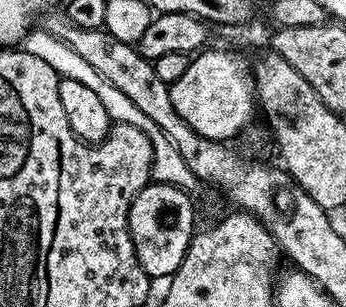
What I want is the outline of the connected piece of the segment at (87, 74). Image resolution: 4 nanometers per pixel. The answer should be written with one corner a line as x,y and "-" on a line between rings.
45,29
27,31
24,36
24,49
28,53
32,53
32,57
40,57
40,61
52,65
52,69
61,78
80,81
80,85
88,85
88,89
92,89
92,93
96,93
96,97
100,97
100,101
104,101
104,109
108,109
114,123
136,125
136,129
145,133
148,141
152,141
150,177
153,182
176,185
191,193
197,192
196,189
200,187
199,179
192,173
192,169
188,169
188,165
184,165
180,153
176,153
176,145
172,141
168,141
168,137
164,137
164,133
160,133
160,125
156,125
156,121
152,121
152,117
148,117
148,113
142,112
137,105
132,105
132,101
128,101
128,97
124,97
124,93
120,93
120,89
108,85
108,81
104,81
104,77
100,77
100,73
96,73
96,69
92,69
92,65
88,65
88,61
84,61
78,56
76,49
72,49
64,41
52,37
52,33
48,33

